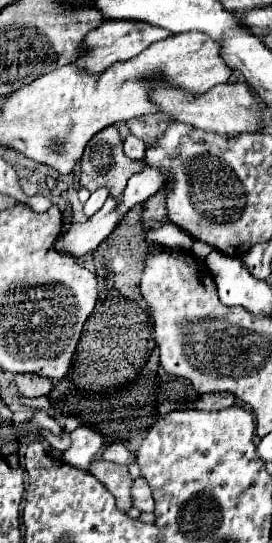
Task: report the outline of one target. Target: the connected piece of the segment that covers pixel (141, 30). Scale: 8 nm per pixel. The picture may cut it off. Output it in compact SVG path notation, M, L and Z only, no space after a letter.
M112 19L112 21L104 21L98 29L90 31L86 37L86 45L90 47L90 53L86 57L80 57L76 61L78 67L88 69L90 73L102 73L106 67L110 67L116 61L128 61L136 55L140 55L148 45L168 39L168 31L142 23L142 21L124 21L124 19Z

